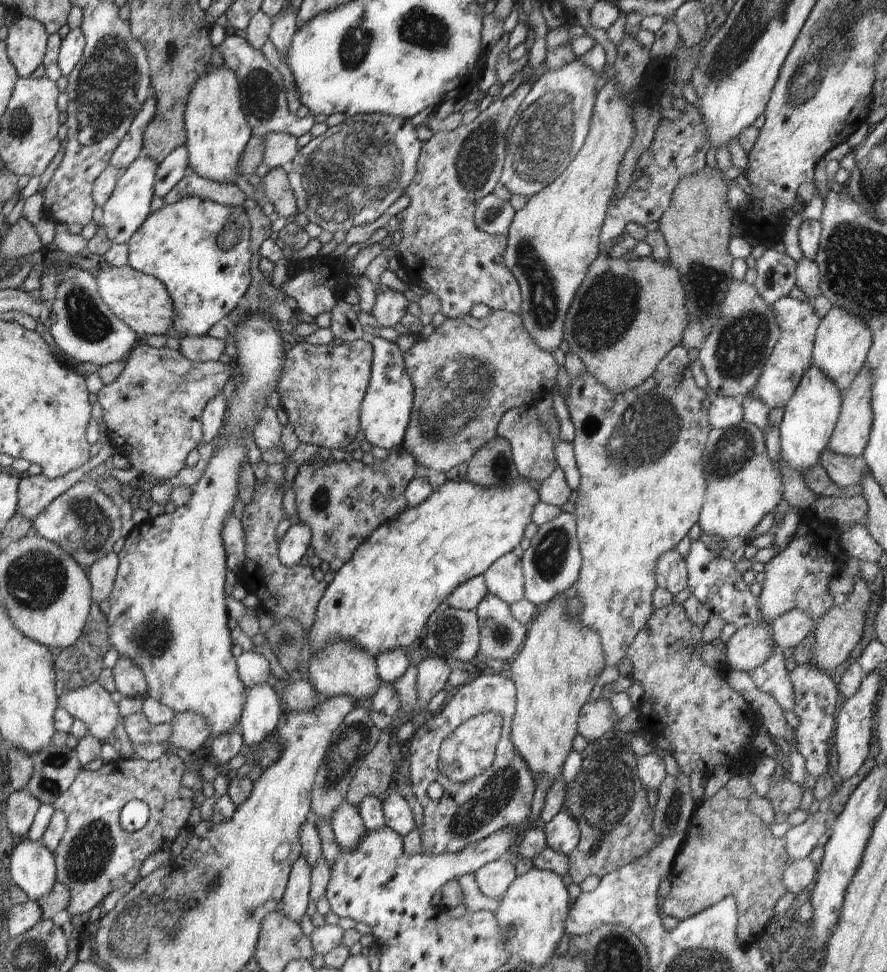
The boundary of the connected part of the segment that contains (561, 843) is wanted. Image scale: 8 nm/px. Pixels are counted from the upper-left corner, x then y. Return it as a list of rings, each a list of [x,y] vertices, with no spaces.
[[[564,806],[543,828],[547,846],[562,854],[570,854],[579,843],[581,832],[578,823]]]

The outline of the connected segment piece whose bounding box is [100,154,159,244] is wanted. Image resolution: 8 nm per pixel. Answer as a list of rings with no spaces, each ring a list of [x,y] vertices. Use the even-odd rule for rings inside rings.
[[[143,154],[122,171],[112,196],[103,206],[104,214],[100,223],[113,244],[127,243],[136,230],[142,226],[144,220],[148,218],[150,210],[152,210],[150,202],[155,194],[154,185],[158,167],[159,163]]]

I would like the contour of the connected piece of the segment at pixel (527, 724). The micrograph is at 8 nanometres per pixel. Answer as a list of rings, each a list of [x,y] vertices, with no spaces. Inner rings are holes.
[[[564,596],[553,597],[548,606],[534,615],[527,626],[527,633],[519,653],[507,664],[508,670],[512,671],[510,678],[517,688],[510,738],[518,754],[533,772],[535,780],[542,777],[551,784],[563,772],[563,764],[573,749],[573,740],[578,734],[577,720],[580,709],[590,699],[590,692],[607,665],[599,634],[594,629],[580,624],[579,620],[571,619],[567,615],[565,600]]]

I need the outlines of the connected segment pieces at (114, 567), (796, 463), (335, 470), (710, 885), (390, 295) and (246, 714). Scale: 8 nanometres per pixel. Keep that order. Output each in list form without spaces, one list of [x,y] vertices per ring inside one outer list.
[[[114,551],[105,554],[88,567],[87,577],[91,582],[91,597],[100,603],[110,596],[119,567],[119,558]]]
[[[811,365],[811,367],[802,375],[789,402],[785,404],[784,416],[779,425],[781,456],[788,462],[788,466],[800,472],[802,477],[804,475],[803,470],[812,468],[812,466],[819,461],[821,452],[828,448],[831,434],[839,419],[842,401],[843,394],[836,384],[834,384],[834,381],[831,381],[827,377],[827,374],[824,374],[818,367]]]
[[[398,445],[389,450],[387,458],[383,460],[375,458],[373,464],[370,465],[362,463],[357,457],[351,462],[332,459],[316,462],[310,459],[296,467],[292,488],[296,495],[298,520],[310,527],[310,545],[314,547],[315,554],[320,560],[328,562],[330,569],[337,573],[346,564],[346,561],[351,559],[356,548],[372,534],[373,530],[402,514],[408,508],[404,491],[416,474],[418,462],[405,450],[403,445]]]
[[[726,786],[722,787],[714,796],[708,797],[707,795],[702,795],[695,803],[695,809],[693,810],[692,816],[690,817],[690,824],[686,832],[684,833],[685,840],[682,844],[682,848],[678,851],[674,862],[672,863],[670,876],[671,879],[671,890],[670,893],[664,897],[664,902],[662,902],[662,912],[663,916],[674,916],[680,921],[689,919],[691,916],[697,915],[704,909],[711,907],[713,904],[720,902],[723,898],[732,897],[737,904],[738,911],[738,928],[737,928],[737,940],[742,945],[750,945],[752,943],[762,942],[764,936],[766,936],[767,925],[774,918],[774,906],[776,902],[786,894],[788,891],[786,885],[783,883],[783,872],[791,865],[793,861],[786,850],[786,843],[782,837],[774,837],[772,831],[770,831],[769,820],[763,819],[748,810],[748,800],[740,799],[728,793]]]
[[[386,290],[386,292],[376,295],[372,315],[380,326],[394,328],[395,324],[398,324],[402,320],[402,316],[406,314],[406,307],[409,303],[400,291]]]
[[[267,682],[246,687],[245,695],[247,701],[237,724],[245,745],[257,745],[262,741],[269,741],[277,728],[280,715],[284,714],[282,698],[278,697]]]

